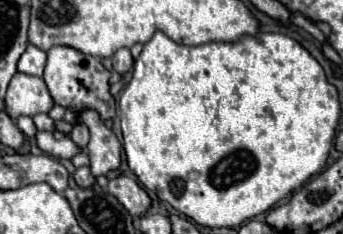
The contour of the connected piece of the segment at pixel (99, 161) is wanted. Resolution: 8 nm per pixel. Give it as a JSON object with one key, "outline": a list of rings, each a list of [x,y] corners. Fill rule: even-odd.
{"outline":[[[84,108],[80,114],[82,122],[90,128],[90,142],[86,146],[90,156],[90,170],[94,176],[104,176],[110,170],[116,170],[122,162],[122,144],[116,134],[104,126],[98,112]]]}

